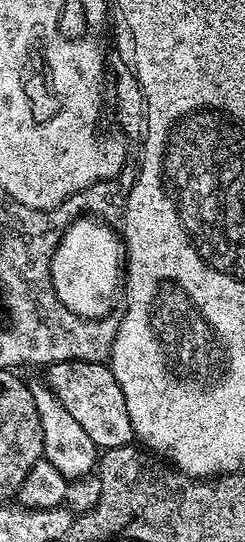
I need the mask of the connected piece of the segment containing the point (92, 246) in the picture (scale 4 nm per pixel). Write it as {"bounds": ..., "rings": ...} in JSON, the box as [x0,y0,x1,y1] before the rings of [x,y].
{"bounds":[51,217,124,319],"rings":[[[94,217],[76,219],[64,231],[51,261],[52,287],[55,289],[56,299],[62,301],[75,315],[82,316],[84,319],[98,319],[109,316],[118,291],[120,289],[121,292],[122,289],[124,281],[123,242],[119,234],[117,232],[115,234],[109,227],[111,227],[109,224]]]}

